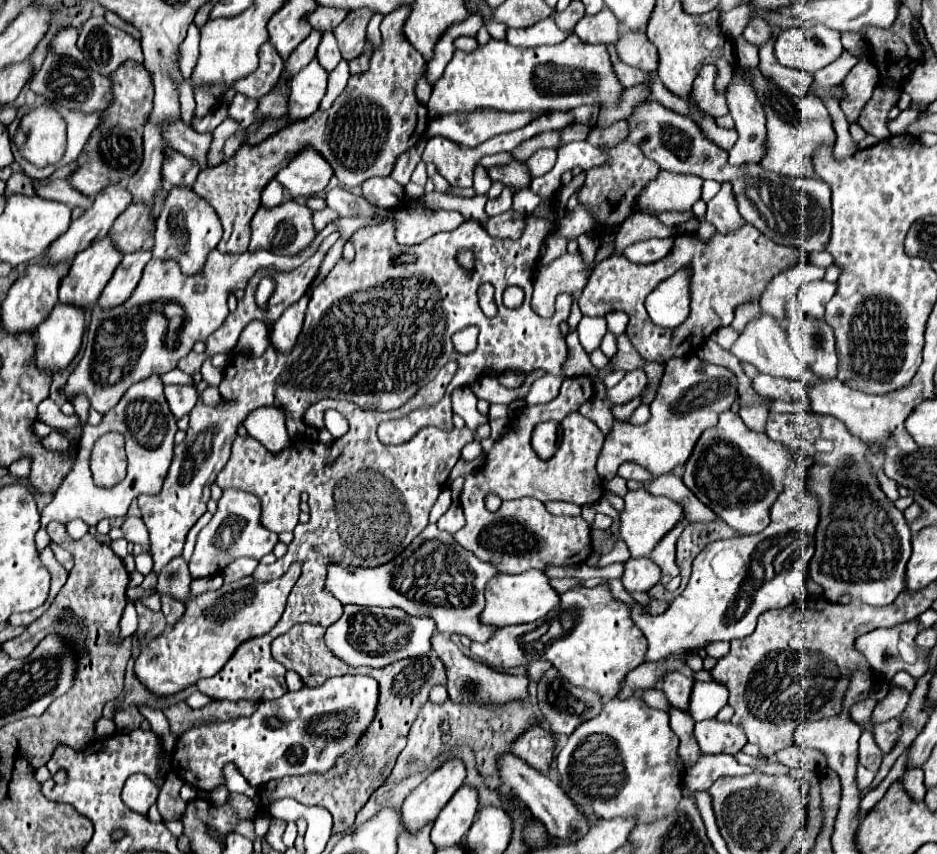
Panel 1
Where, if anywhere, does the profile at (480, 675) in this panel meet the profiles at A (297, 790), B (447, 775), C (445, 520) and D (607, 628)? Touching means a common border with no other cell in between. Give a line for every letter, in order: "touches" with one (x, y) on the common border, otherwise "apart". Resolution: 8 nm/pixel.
A: touches (443, 665)
B: apart
C: apart
D: touches (485, 664)

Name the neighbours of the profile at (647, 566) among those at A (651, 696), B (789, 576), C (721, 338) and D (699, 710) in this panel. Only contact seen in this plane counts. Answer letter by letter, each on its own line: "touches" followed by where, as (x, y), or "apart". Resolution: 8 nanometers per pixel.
A: apart
B: touches (624, 587)
C: apart
D: apart

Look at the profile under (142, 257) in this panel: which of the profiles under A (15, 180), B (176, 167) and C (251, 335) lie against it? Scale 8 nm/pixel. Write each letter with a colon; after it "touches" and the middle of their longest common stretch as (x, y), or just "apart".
A: apart
B: apart
C: apart

